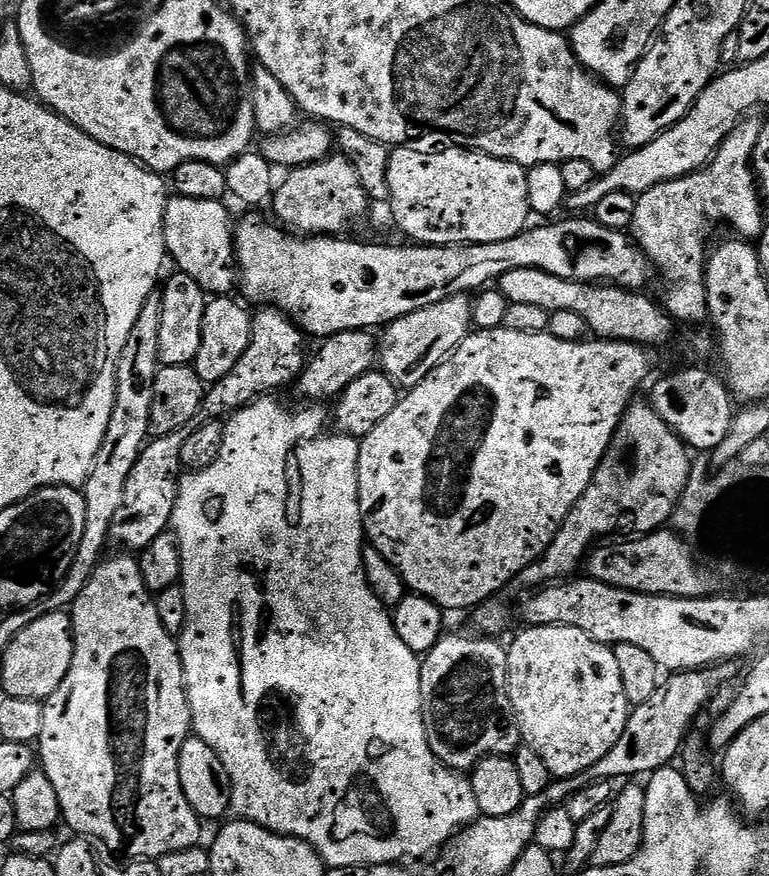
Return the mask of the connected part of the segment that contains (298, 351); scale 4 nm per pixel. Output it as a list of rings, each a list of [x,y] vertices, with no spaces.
[[[264,306],[253,315],[252,333],[250,334],[250,346],[246,350],[246,354],[242,354],[242,358],[238,358],[238,366],[234,366],[234,370],[230,370],[230,374],[226,374],[226,378],[222,378],[217,384],[211,385],[210,391],[205,395],[203,411],[209,417],[224,418],[229,414],[236,412],[239,408],[244,408],[252,401],[261,399],[265,394],[272,394],[275,388],[284,388],[300,379],[301,372],[304,371],[306,363],[306,352],[304,356],[304,340],[305,333],[300,331],[299,324],[292,319],[286,312],[271,306]]]

